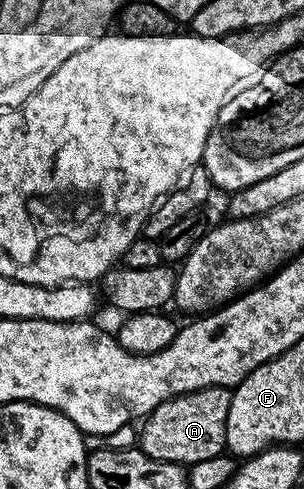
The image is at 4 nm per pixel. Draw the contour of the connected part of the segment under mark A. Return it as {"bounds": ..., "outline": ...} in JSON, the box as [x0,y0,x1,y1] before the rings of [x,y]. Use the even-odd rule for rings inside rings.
{"bounds":[138,388,230,466],"outline":[[[206,388],[161,402],[161,406],[142,421],[138,447],[150,460],[164,460],[167,464],[190,466],[213,459],[225,448],[225,422],[230,401],[228,389]]]}

